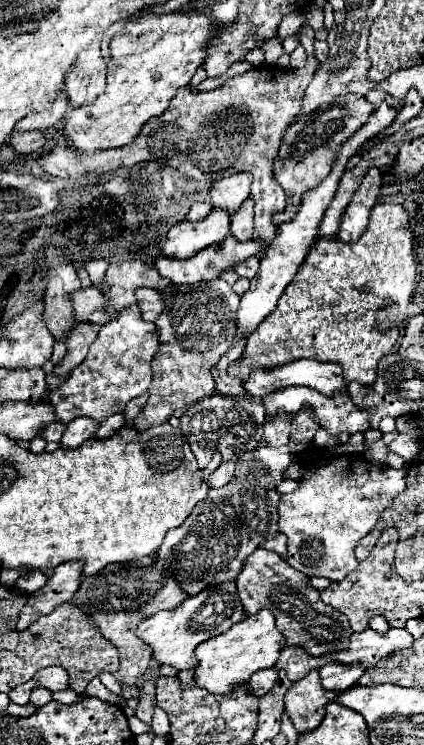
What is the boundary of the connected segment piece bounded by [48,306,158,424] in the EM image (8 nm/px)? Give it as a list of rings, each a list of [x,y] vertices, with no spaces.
[[[130,306],[122,312],[116,312],[108,324],[100,328],[98,338],[90,346],[86,360],[74,368],[70,378],[54,388],[48,400],[54,404],[60,422],[68,424],[78,416],[88,416],[98,422],[104,422],[108,416],[118,414],[126,404],[148,390],[152,380],[150,364],[158,350],[158,328],[154,322],[140,318],[140,310]]]

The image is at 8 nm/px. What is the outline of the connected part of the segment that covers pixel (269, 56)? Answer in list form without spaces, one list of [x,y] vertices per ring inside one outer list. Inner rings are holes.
[[[272,38],[270,42],[258,42],[258,48],[264,50],[268,64],[276,64],[278,58],[284,54],[284,50],[282,50],[282,40],[280,40],[280,38]]]

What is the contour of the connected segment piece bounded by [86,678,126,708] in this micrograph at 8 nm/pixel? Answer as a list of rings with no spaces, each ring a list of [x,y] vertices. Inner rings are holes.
[[[94,678],[94,680],[88,684],[88,688],[86,688],[86,696],[96,696],[96,698],[100,698],[100,700],[104,700],[104,702],[120,704],[122,708],[126,706],[126,700],[120,698],[120,696],[116,696],[116,694],[112,694],[112,692],[100,682],[100,678]]]

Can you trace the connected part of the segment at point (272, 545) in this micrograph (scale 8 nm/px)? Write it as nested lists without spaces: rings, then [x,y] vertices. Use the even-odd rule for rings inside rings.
[[[278,534],[276,538],[268,540],[268,542],[264,544],[264,548],[272,550],[272,552],[276,552],[276,554],[280,554],[280,556],[284,556],[284,554],[286,554],[286,536],[284,536],[284,534]]]

